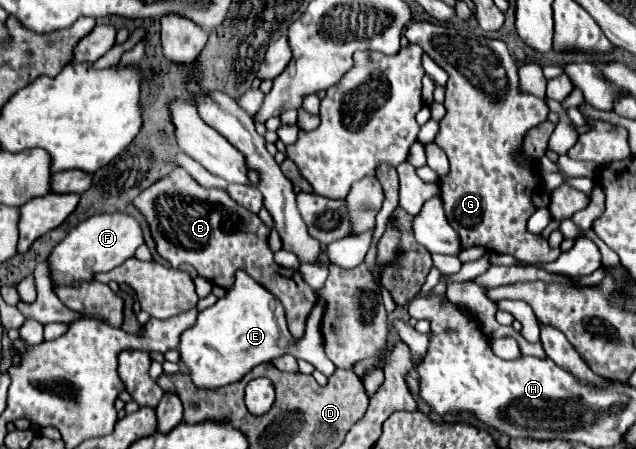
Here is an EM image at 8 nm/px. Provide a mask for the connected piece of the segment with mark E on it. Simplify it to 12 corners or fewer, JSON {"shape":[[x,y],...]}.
{"shape":[[236,272],[178,350],[198,388],[304,358],[328,378],[322,334],[294,338],[282,302]]}

